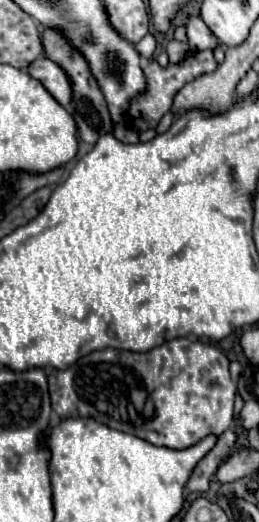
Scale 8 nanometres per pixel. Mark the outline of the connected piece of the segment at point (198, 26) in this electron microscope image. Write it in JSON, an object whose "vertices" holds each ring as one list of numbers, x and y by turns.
{"vertices":[[190,18,186,28,192,50,214,50,220,44,218,38,208,30,208,26,200,18]]}

